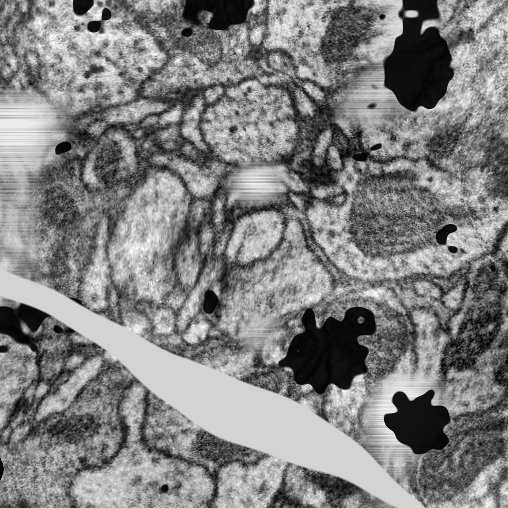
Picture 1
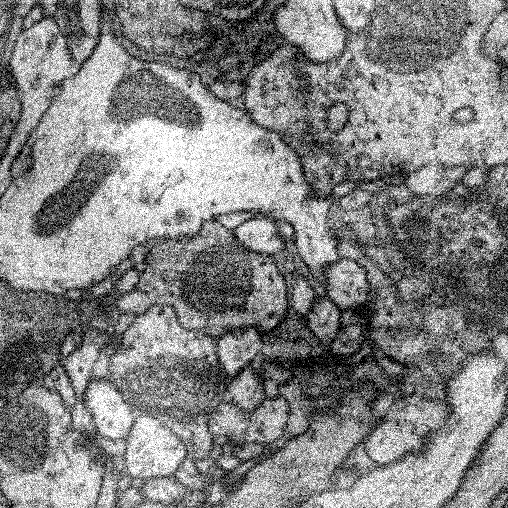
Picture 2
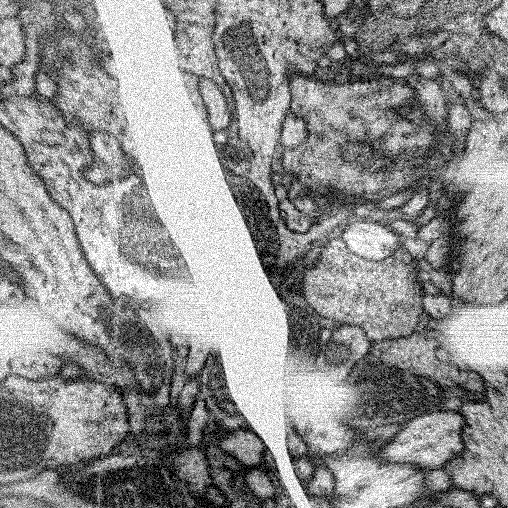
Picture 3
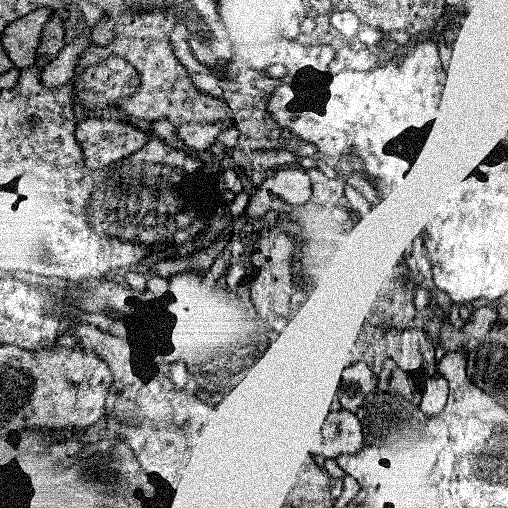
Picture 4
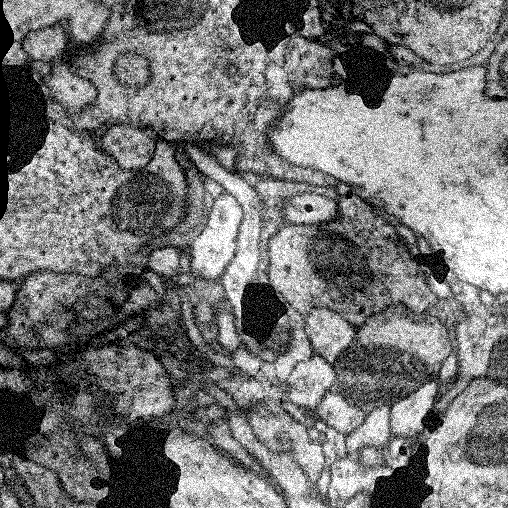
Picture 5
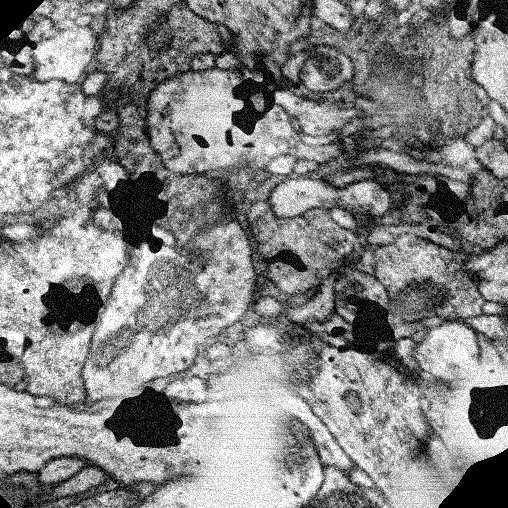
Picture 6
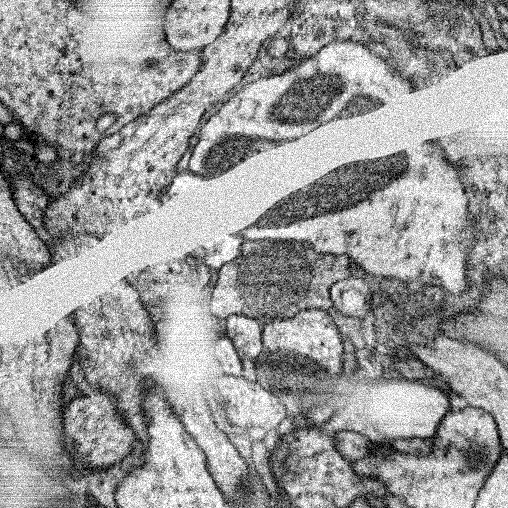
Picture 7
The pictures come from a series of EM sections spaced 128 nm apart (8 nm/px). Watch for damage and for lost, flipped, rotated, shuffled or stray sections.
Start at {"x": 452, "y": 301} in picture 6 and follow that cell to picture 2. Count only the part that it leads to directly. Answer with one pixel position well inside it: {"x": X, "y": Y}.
{"x": 164, "y": 371}

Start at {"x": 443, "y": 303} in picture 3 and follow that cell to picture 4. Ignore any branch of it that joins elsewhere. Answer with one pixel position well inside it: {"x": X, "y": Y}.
{"x": 421, "y": 298}

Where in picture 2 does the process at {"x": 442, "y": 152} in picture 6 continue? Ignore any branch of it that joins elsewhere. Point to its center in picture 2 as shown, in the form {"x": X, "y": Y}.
{"x": 131, "y": 151}

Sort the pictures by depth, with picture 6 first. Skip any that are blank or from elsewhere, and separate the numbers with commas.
6, 1, 3, 4, 5, 2, 7

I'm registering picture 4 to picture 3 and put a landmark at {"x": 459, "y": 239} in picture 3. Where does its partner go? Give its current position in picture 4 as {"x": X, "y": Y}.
{"x": 431, "y": 228}

